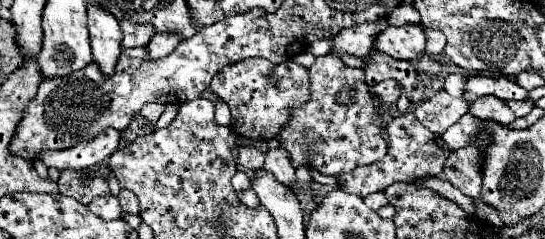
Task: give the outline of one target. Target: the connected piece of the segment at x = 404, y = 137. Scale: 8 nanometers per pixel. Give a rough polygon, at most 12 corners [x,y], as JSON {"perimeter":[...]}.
{"perimeter":[[412,112],[386,126],[390,150],[338,174],[356,196],[440,176],[450,150]]}

